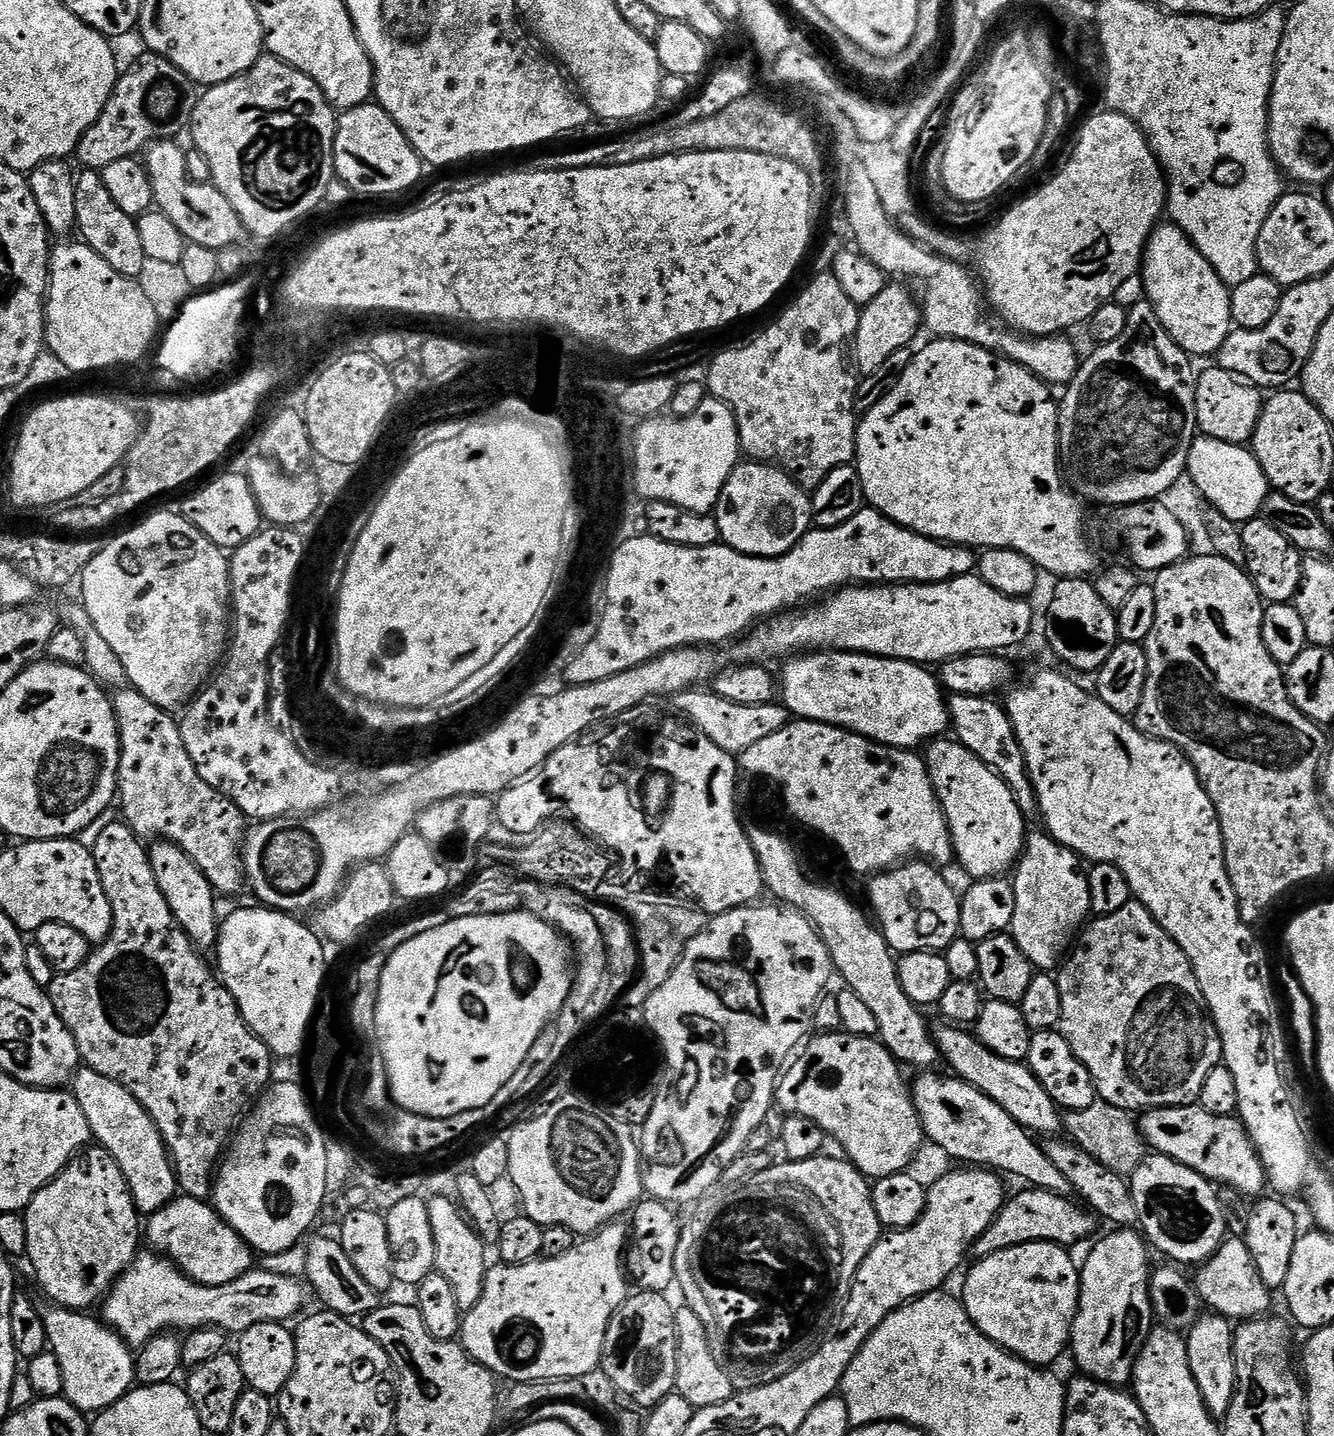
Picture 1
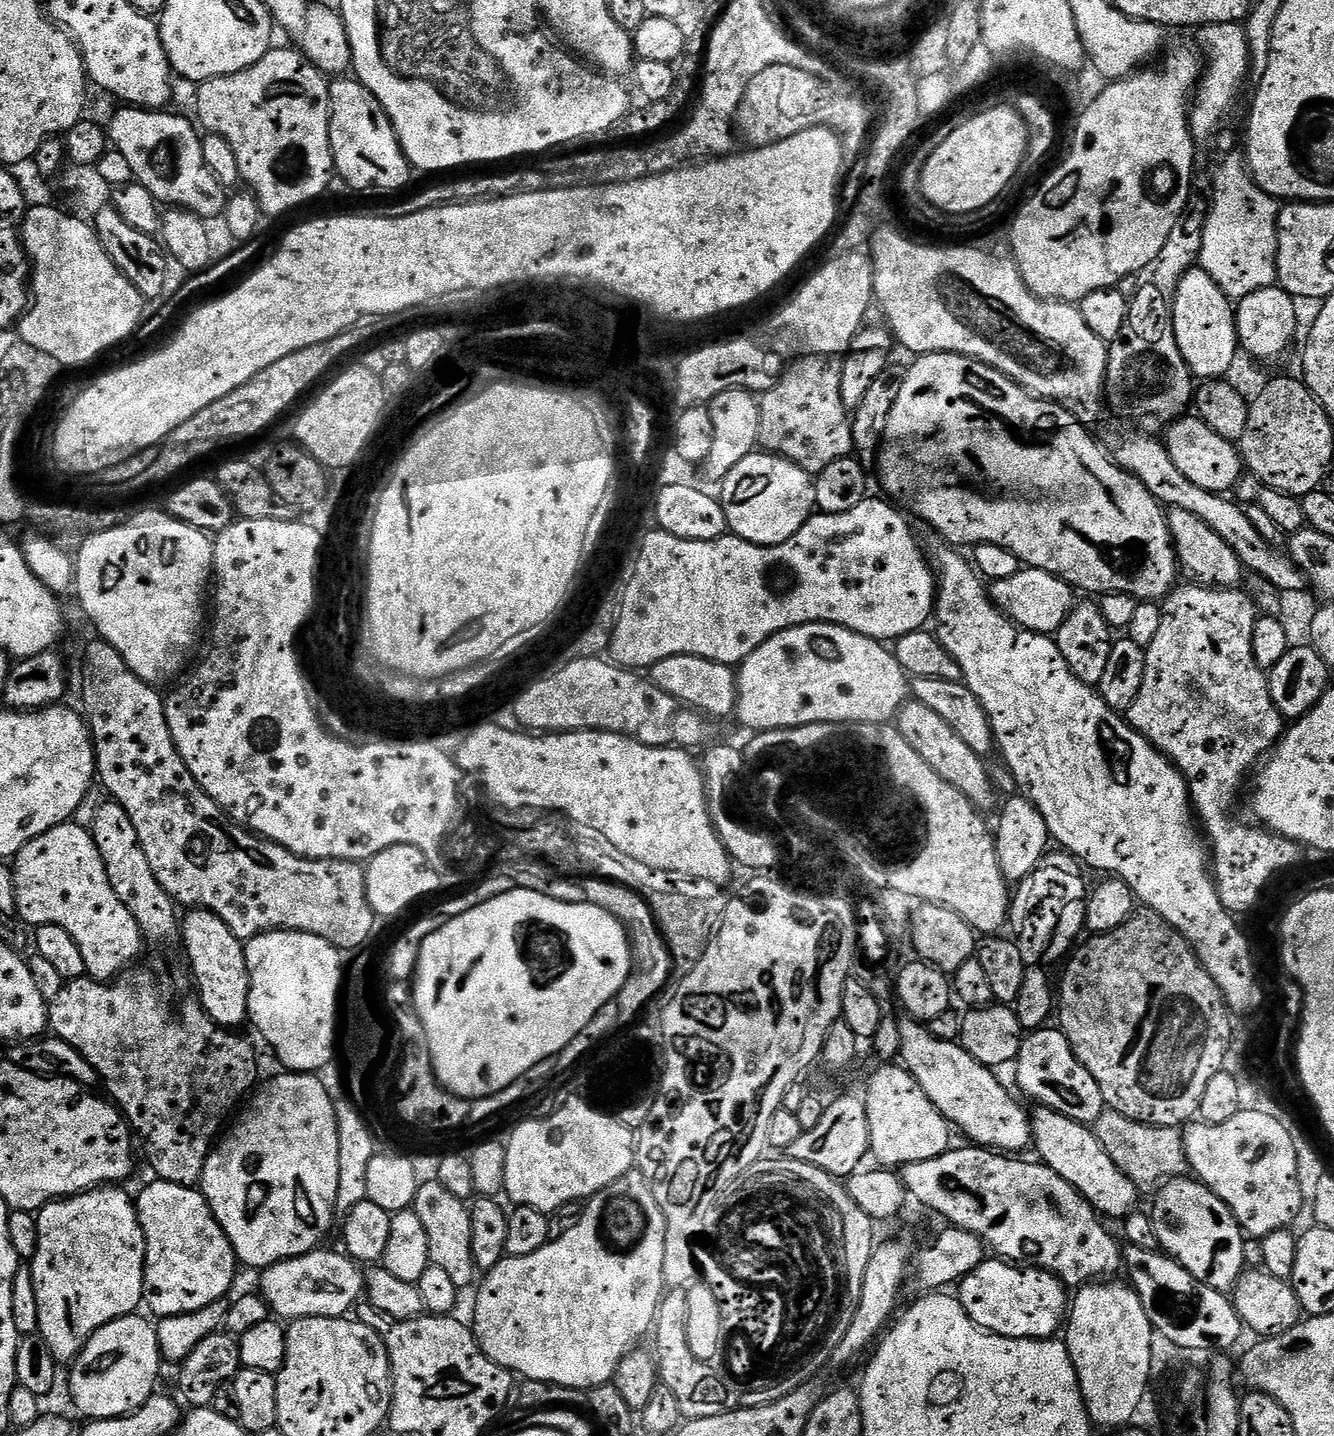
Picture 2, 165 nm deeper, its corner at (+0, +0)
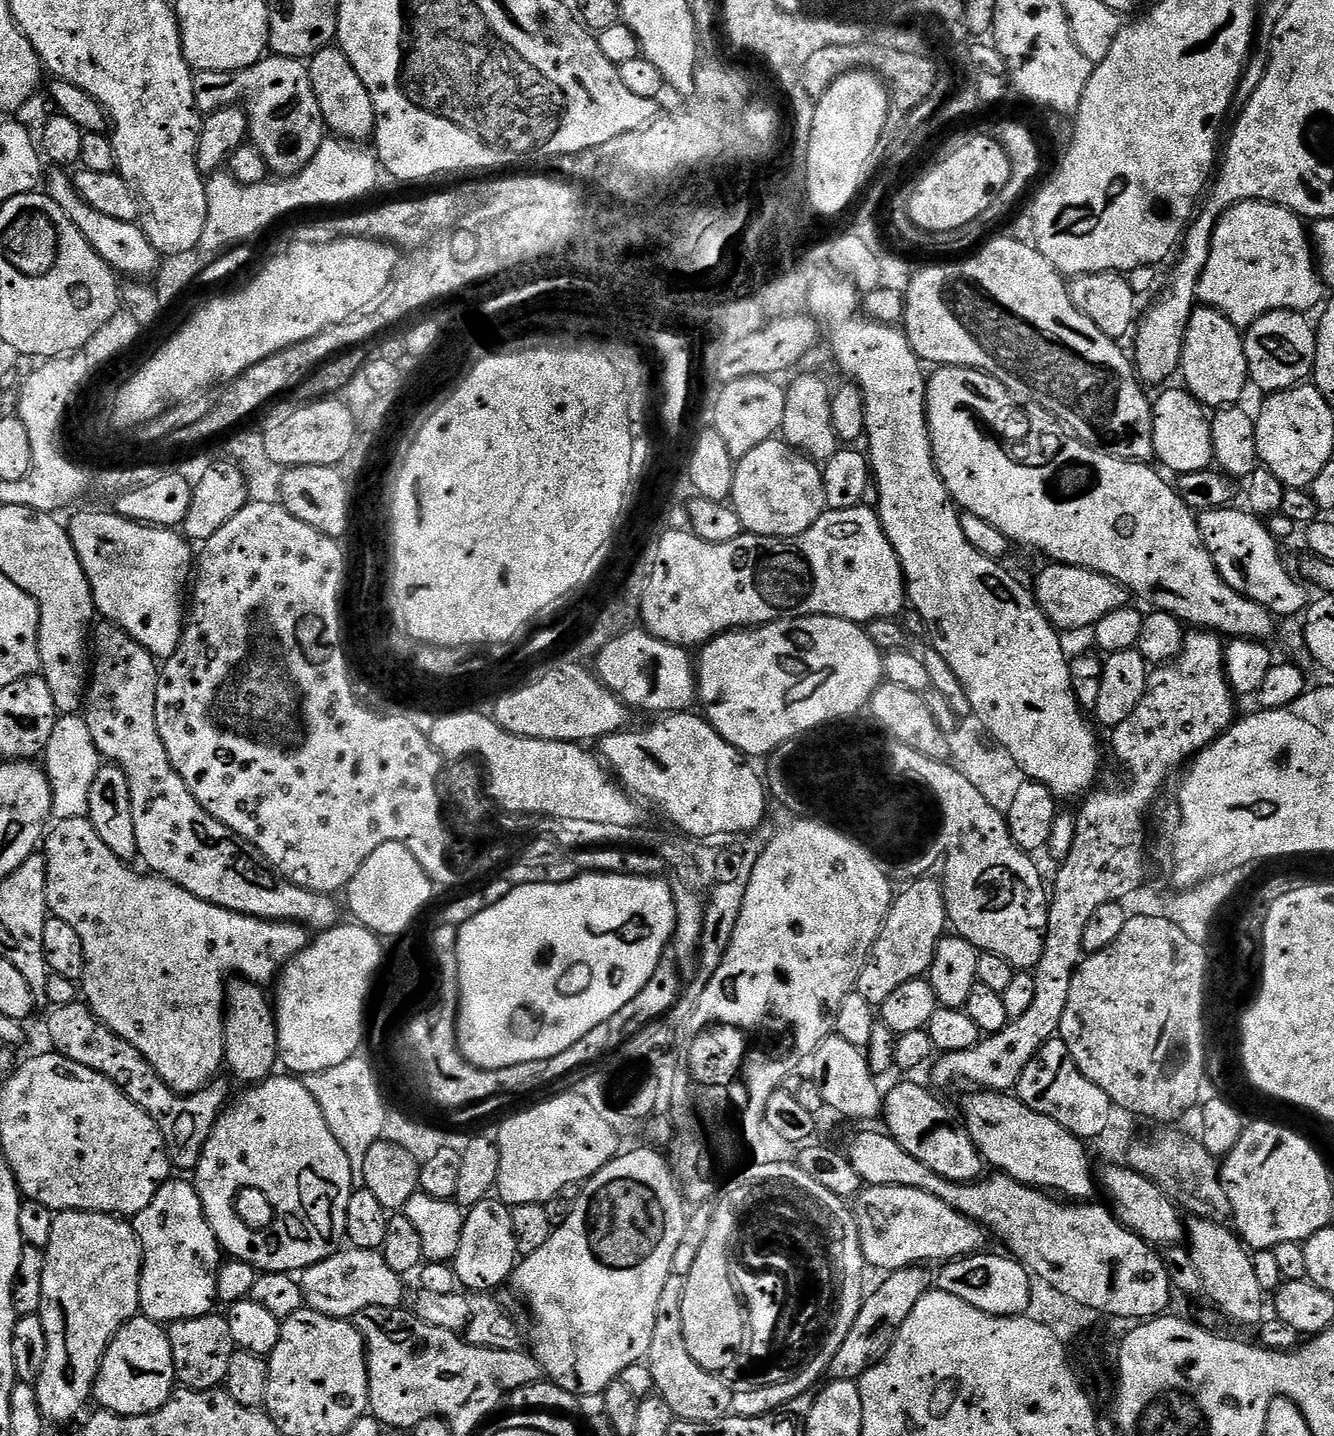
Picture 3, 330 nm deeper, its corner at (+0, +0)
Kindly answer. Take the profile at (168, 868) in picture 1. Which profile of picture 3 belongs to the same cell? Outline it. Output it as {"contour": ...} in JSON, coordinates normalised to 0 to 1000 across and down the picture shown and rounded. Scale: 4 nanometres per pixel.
{"contour":[[[174,681],[168,689],[168,740],[183,756],[195,755],[208,741],[208,720],[205,697],[197,687],[182,681]]]}

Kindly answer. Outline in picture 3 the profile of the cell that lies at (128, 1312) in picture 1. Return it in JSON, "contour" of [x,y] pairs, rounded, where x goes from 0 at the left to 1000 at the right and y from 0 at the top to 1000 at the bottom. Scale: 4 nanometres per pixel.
{"contour":[[[259,868],[247,876],[224,886],[225,898],[230,910],[245,916],[267,918],[275,911],[297,912],[303,905],[304,889],[289,882],[287,871],[281,869]]]}

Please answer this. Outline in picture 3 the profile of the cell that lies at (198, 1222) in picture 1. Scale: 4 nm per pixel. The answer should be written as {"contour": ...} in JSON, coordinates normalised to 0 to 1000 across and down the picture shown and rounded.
{"contour":[[[127,820],[115,831],[112,840],[100,848],[102,861],[105,863],[108,881],[105,888],[105,914],[116,922],[125,923],[134,919],[155,916],[163,907],[162,891],[166,882],[166,870],[153,845],[146,824]]]}

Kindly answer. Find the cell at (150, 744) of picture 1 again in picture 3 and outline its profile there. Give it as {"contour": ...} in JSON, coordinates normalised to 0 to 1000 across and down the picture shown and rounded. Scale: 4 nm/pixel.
{"contour":[[[75,433],[67,440],[67,476],[63,482],[61,498],[67,508],[67,514],[82,533],[88,534],[97,546],[97,561],[100,564],[100,584],[103,584],[103,596],[112,608],[142,620],[145,625],[151,625],[160,631],[166,631],[173,635],[196,639],[197,641],[214,641],[217,643],[226,643],[235,650],[245,649],[253,643],[252,630],[244,621],[233,621],[224,618],[217,614],[208,611],[193,598],[190,588],[182,585],[163,570],[152,563],[141,552],[139,545],[129,536],[127,525],[121,519],[117,499],[117,484],[120,474],[118,458],[112,455],[97,442],[87,435]]]}

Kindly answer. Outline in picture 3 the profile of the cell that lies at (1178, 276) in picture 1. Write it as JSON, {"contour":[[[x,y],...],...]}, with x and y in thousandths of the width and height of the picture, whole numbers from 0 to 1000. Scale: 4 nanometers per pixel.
{"contour":[[[894,214],[888,233],[888,246],[885,250],[885,256],[886,262],[888,259],[887,267],[890,272],[900,281],[909,286],[929,282],[933,269],[936,269],[937,267],[930,229],[924,227],[915,217],[911,217],[909,214]]]}

